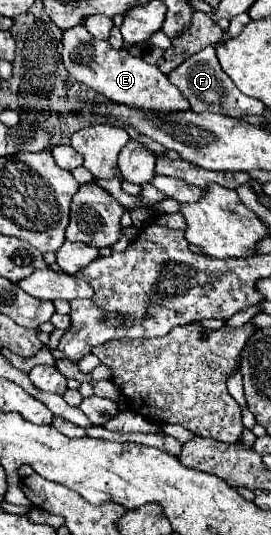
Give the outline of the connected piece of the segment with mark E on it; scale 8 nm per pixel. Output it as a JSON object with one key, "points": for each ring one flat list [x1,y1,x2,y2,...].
{"points":[[75,26,63,32,63,54,61,62,67,72,87,88,95,90,97,94,105,96,109,102,123,104,127,108,157,112,157,114,171,114,171,112,185,112,191,110,191,104,183,94,169,82,169,78,155,66,147,64,141,58,133,58,127,50,115,50,107,40,93,38,85,26]]}

